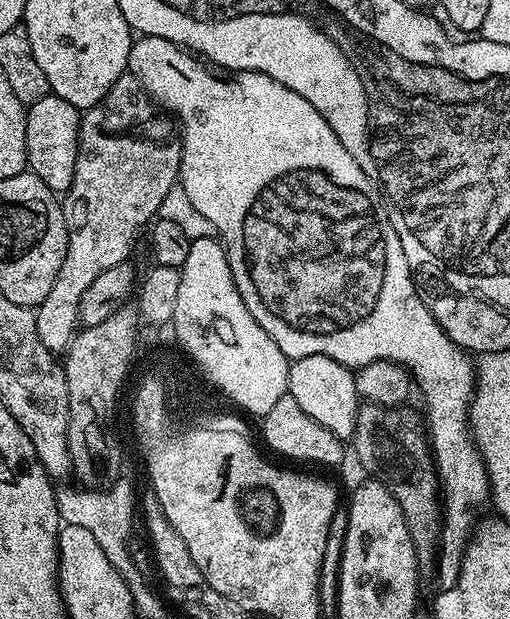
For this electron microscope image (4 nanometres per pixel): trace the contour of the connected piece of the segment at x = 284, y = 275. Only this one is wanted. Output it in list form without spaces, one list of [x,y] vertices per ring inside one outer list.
[[[141,35],[141,36],[138,36],[138,37],[137,37],[137,38],[136,38],[136,40],[134,40],[134,42],[133,42],[133,46],[132,46],[132,47],[131,47],[131,51],[130,51],[130,52],[129,52],[129,67],[128,67],[128,72],[130,72],[130,73],[132,73],[132,74],[133,74],[133,76],[135,76],[135,77],[137,77],[137,78],[138,78],[138,79],[139,79],[139,83],[140,83],[140,84],[141,84],[141,86],[142,86],[142,87],[144,87],[144,89],[145,89],[145,91],[146,91],[146,93],[148,93],[148,94],[149,94],[149,96],[150,96],[150,97],[152,97],[152,98],[153,98],[153,100],[154,100],[154,102],[156,102],[156,104],[157,104],[157,105],[158,105],[158,106],[160,106],[160,108],[161,108],[161,109],[162,109],[162,110],[164,110],[164,112],[165,112],[165,113],[166,113],[166,114],[169,114],[169,115],[174,115],[174,114],[173,114],[173,113],[177,113],[177,117],[178,117],[178,118],[177,118],[177,117],[176,117],[176,120],[177,120],[177,121],[178,121],[178,122],[179,122],[179,136],[180,136],[180,139],[181,139],[181,175],[180,175],[180,178],[179,178],[179,183],[180,183],[180,185],[181,185],[181,186],[182,186],[182,187],[183,187],[183,191],[187,191],[187,195],[188,195],[188,196],[189,196],[189,198],[190,198],[190,199],[191,199],[191,203],[192,203],[192,205],[193,205],[193,206],[194,206],[194,207],[196,207],[196,208],[197,208],[197,209],[198,209],[198,210],[199,210],[199,211],[200,211],[200,212],[201,212],[201,213],[202,213],[202,215],[204,215],[204,216],[205,216],[205,217],[206,217],[206,219],[211,219],[211,223],[212,223],[212,224],[213,224],[213,226],[214,226],[214,227],[215,227],[215,228],[217,228],[217,232],[218,232],[218,234],[219,234],[219,237],[220,237],[220,240],[221,240],[221,241],[222,241],[222,242],[223,242],[223,244],[224,244],[224,247],[225,247],[225,253],[226,253],[226,255],[227,255],[227,256],[228,256],[228,257],[229,257],[229,266],[230,266],[230,267],[231,267],[231,275],[232,275],[232,276],[233,276],[233,278],[234,278],[234,279],[235,279],[235,287],[236,287],[236,288],[237,288],[237,290],[238,290],[238,291],[239,291],[239,295],[240,295],[240,296],[241,296],[241,298],[242,298],[242,299],[243,299],[243,303],[247,303],[247,311],[251,311],[251,315],[255,315],[255,323],[259,323],[259,327],[263,327],[263,331],[267,331],[267,335],[271,335],[271,339],[275,339],[275,347],[279,347],[279,351],[283,351],[283,355],[284,355],[284,356],[285,356],[285,357],[287,357],[287,358],[290,358],[290,359],[296,359],[296,358],[299,358],[299,357],[306,357],[306,356],[307,356],[307,355],[327,355],[327,356],[328,356],[328,357],[330,357],[330,358],[331,358],[331,359],[335,359],[335,360],[336,360],[336,361],[338,361],[338,362],[339,362],[339,363],[343,363],[343,364],[344,364],[344,365],[347,365],[347,366],[349,366],[349,368],[350,368],[350,369],[352,369],[352,370],[354,370],[354,371],[356,371],[356,370],[358,370],[358,369],[360,369],[360,368],[361,368],[361,366],[363,366],[363,365],[366,365],[366,364],[367,364],[367,363],[375,363],[375,362],[376,362],[376,361],[396,361],[396,362],[397,362],[397,364],[399,364],[399,365],[404,365],[404,366],[405,366],[405,368],[406,368],[406,369],[408,369],[408,370],[409,370],[409,372],[410,372],[410,374],[411,374],[411,377],[412,377],[412,380],[413,380],[413,381],[414,381],[414,382],[415,382],[415,385],[416,385],[416,388],[417,388],[417,385],[418,385],[418,387],[419,387],[419,388],[421,388],[421,397],[422,397],[422,399],[423,399],[423,400],[425,400],[425,413],[424,413],[424,412],[423,412],[423,417],[424,417],[424,420],[425,420],[425,421],[426,421],[426,422],[427,422],[427,436],[428,436],[428,438],[429,438],[429,444],[430,444],[430,446],[431,446],[431,452],[432,452],[432,455],[433,455],[433,464],[434,464],[434,466],[435,466],[435,468],[436,468],[436,470],[437,470],[437,479],[438,479],[438,482],[439,482],[439,489],[440,489],[440,492],[441,492],[441,493],[442,493],[442,494],[443,494],[443,520],[442,520],[442,521],[441,521],[441,522],[440,522],[440,525],[439,525],[439,552],[438,552],[438,553],[437,553],[437,554],[436,554],[436,557],[437,557],[437,556],[438,556],[438,557],[437,557],[437,581],[438,581],[438,583],[439,583],[439,584],[438,584],[438,586],[440,586],[440,588],[441,588],[441,589],[449,589],[449,588],[450,588],[450,587],[451,587],[451,586],[452,586],[452,585],[453,585],[453,584],[454,584],[454,583],[456,583],[456,581],[457,581],[457,580],[458,580],[458,579],[459,579],[459,571],[460,571],[460,570],[461,570],[461,555],[462,555],[462,553],[464,553],[464,552],[465,552],[465,547],[466,547],[466,545],[468,545],[468,543],[469,543],[469,538],[470,538],[470,537],[472,537],[472,536],[473,536],[473,530],[474,530],[474,528],[475,528],[475,526],[476,526],[476,525],[477,525],[477,524],[478,524],[478,521],[479,521],[479,516],[478,516],[478,517],[477,517],[477,512],[479,512],[479,511],[480,511],[480,509],[481,509],[481,508],[483,508],[483,507],[484,507],[484,505],[487,505],[487,502],[488,502],[488,501],[489,501],[489,500],[490,500],[490,497],[491,497],[491,494],[490,494],[490,492],[489,492],[489,476],[488,476],[488,475],[487,475],[487,471],[486,471],[486,470],[485,470],[485,464],[484,464],[484,463],[483,463],[483,459],[482,459],[482,458],[481,458],[481,453],[480,453],[480,451],[479,451],[479,450],[478,450],[478,449],[477,449],[477,445],[476,445],[476,443],[474,443],[474,441],[473,441],[473,435],[472,435],[472,433],[470,433],[470,431],[469,431],[469,405],[470,405],[470,404],[471,404],[471,403],[472,403],[472,402],[473,402],[473,391],[474,391],[474,388],[475,388],[475,386],[476,386],[476,384],[477,384],[477,371],[476,371],[476,368],[475,368],[475,361],[474,361],[474,358],[473,358],[473,357],[472,357],[472,356],[470,356],[470,354],[469,354],[469,353],[468,353],[468,352],[466,352],[466,350],[463,350],[463,349],[461,349],[461,348],[459,348],[459,347],[458,347],[458,345],[456,345],[456,343],[454,343],[454,342],[453,342],[453,340],[451,340],[451,338],[450,338],[450,337],[448,337],[448,336],[447,336],[447,334],[446,334],[446,333],[445,333],[445,332],[444,332],[444,331],[443,331],[443,330],[441,330],[441,328],[440,328],[440,327],[439,327],[439,323],[435,323],[435,319],[434,319],[434,318],[433,318],[433,316],[432,316],[432,315],[431,315],[431,311],[427,311],[427,307],[426,307],[426,306],[425,306],[425,304],[424,304],[424,303],[423,303],[423,299],[422,299],[422,298],[421,298],[421,296],[419,296],[419,294],[418,294],[418,293],[417,293],[417,285],[416,285],[416,284],[415,284],[415,282],[414,282],[414,281],[413,281],[413,273],[412,273],[412,272],[411,272],[411,271],[410,271],[410,270],[409,270],[409,264],[408,264],[408,263],[407,263],[407,255],[403,255],[403,243],[399,243],[399,235],[398,235],[398,234],[397,234],[397,232],[396,232],[396,231],[395,231],[395,227],[394,227],[394,226],[393,226],[393,224],[392,224],[392,223],[391,223],[391,219],[390,219],[390,218],[389,218],[389,210],[388,210],[388,208],[387,208],[387,205],[386,205],[386,202],[385,202],[385,201],[384,201],[384,200],[383,200],[383,193],[382,193],[382,190],[381,190],[381,189],[380,189],[380,188],[378,188],[378,186],[377,186],[377,185],[376,185],[376,184],[375,184],[375,183],[374,183],[374,182],[373,182],[373,181],[372,181],[372,180],[371,180],[371,179],[370,179],[370,178],[369,178],[369,177],[368,177],[368,175],[367,175],[367,174],[366,174],[366,173],[365,173],[365,172],[364,172],[364,171],[363,171],[363,167],[359,167],[359,163],[355,163],[355,159],[351,159],[351,151],[347,151],[347,147],[343,147],[343,143],[339,143],[339,135],[335,135],[335,131],[331,131],[331,127],[330,127],[330,126],[329,126],[329,124],[328,124],[328,123],[327,123],[327,119],[323,119],[323,115],[319,115],[319,111],[315,111],[315,107],[311,107],[311,103],[307,103],[307,99],[303,99],[303,95],[295,95],[295,91],[291,91],[291,87],[283,87],[283,83],[275,83],[275,79],[271,79],[271,75],[263,75],[263,74],[262,74],[262,73],[260,73],[260,72],[259,72],[259,71],[235,71],[235,70],[234,70],[234,69],[231,69],[231,70],[228,70],[228,69],[219,69],[219,68],[217,68],[217,66],[216,66],[216,65],[214,65],[214,64],[212,64],[212,63],[210,63],[210,62],[208,62],[208,61],[206,61],[206,60],[204,60],[204,59],[202,59],[202,58],[200,58],[200,57],[198,57],[198,56],[196,56],[196,55],[194,55],[194,54],[192,54],[192,53],[190,53],[190,52],[188,52],[188,51],[186,51],[186,50],[184,50],[184,49],[182,49],[182,48],[180,48],[180,47],[178,47],[178,46],[176,46],[176,45],[173,45],[173,44],[171,44],[171,42],[169,42],[169,41],[168,41],[168,40],[167,40],[167,39],[159,39],[159,38],[158,38],[158,37],[147,37],[147,36],[144,36],[144,35]]]

